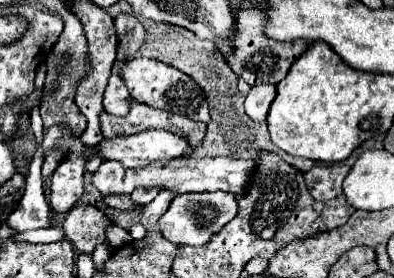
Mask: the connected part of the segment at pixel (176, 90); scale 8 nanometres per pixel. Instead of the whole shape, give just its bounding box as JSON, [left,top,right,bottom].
[123,57,209,123]

